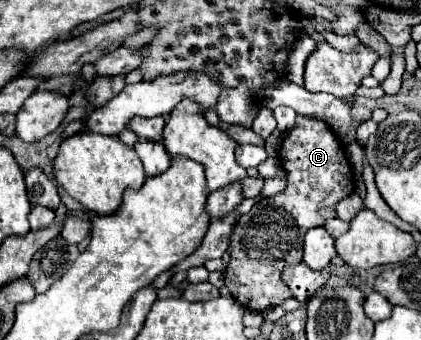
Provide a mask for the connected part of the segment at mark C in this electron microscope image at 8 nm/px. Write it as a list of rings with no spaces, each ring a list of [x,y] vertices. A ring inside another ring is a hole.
[[[297,116],[295,128],[291,128],[283,140],[279,158],[283,162],[283,168],[287,172],[287,188],[275,196],[269,196],[261,202],[257,202],[247,214],[243,214],[237,224],[233,226],[233,232],[229,236],[229,268],[225,270],[225,286],[231,290],[233,298],[239,300],[245,308],[263,312],[267,308],[279,306],[285,300],[293,298],[291,290],[281,280],[283,268],[297,264],[303,260],[303,236],[309,228],[323,226],[327,220],[335,218],[335,206],[339,200],[349,196],[355,188],[353,184],[353,168],[347,160],[345,148],[337,134],[323,122],[311,116]]]

